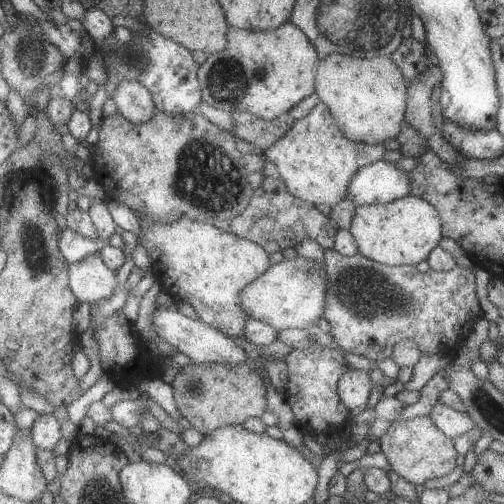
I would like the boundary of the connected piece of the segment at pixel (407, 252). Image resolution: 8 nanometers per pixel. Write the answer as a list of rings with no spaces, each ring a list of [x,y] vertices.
[[[411,194],[389,204],[357,207],[350,232],[366,258],[383,265],[416,267],[438,249],[444,237],[442,226],[439,210],[426,199]]]

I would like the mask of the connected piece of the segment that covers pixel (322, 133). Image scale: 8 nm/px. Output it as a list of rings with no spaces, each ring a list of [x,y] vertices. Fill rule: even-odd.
[[[321,101],[309,116],[297,120],[295,126],[289,130],[289,133],[264,153],[266,158],[273,160],[277,164],[291,194],[315,206],[325,204],[332,207],[347,199],[351,178],[354,178],[355,174],[358,174],[359,170],[362,170],[365,166],[381,161],[386,151],[383,144],[371,146],[347,138],[340,130],[330,107]]]

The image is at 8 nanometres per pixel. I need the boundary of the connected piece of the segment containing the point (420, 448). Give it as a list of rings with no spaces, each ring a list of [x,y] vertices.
[[[428,413],[407,415],[400,421],[394,421],[379,440],[391,470],[418,489],[427,480],[447,476],[459,466],[459,452],[455,448],[455,440],[440,430]]]

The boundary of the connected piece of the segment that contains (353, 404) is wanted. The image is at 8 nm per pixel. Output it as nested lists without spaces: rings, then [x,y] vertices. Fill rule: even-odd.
[[[352,368],[341,376],[338,388],[342,402],[354,416],[365,412],[365,408],[369,406],[375,384],[367,372]]]

